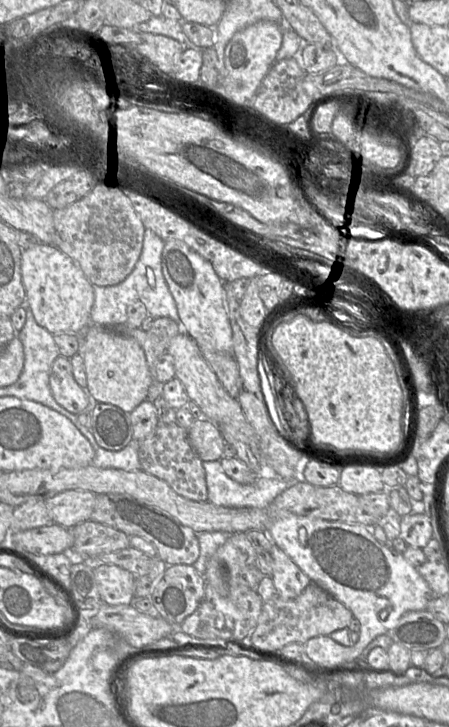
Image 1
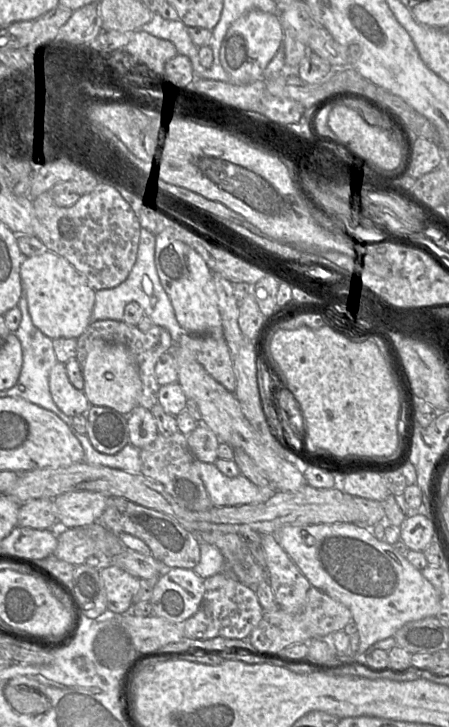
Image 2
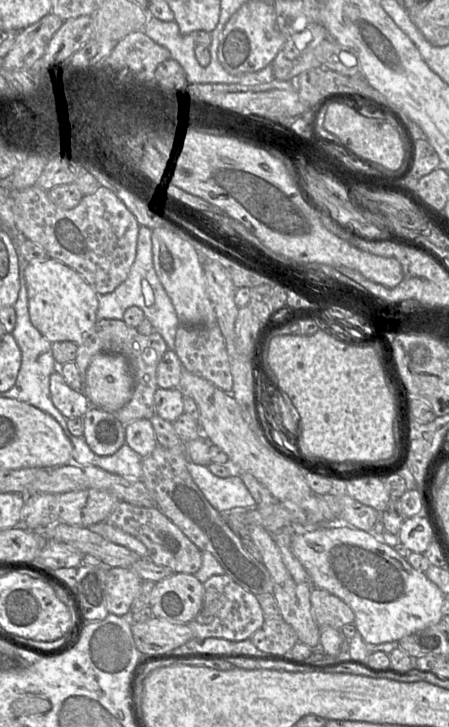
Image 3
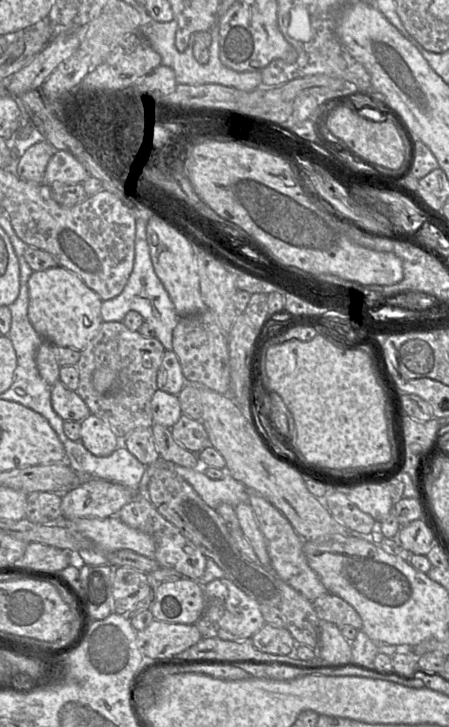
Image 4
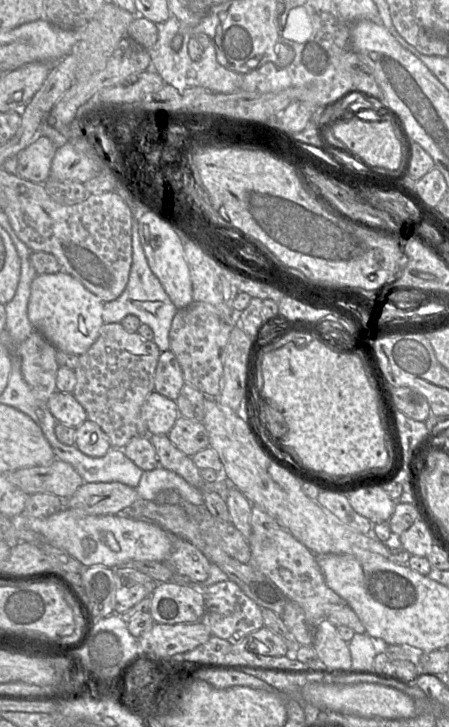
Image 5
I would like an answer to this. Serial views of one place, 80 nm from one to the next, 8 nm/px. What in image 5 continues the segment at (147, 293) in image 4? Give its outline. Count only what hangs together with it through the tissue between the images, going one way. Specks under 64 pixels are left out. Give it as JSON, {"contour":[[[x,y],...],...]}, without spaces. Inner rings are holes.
{"contour":[[[133,216],[132,223],[132,264],[127,285],[122,294],[111,301],[104,302],[102,319],[104,323],[121,323],[122,319],[133,314],[141,323],[147,324],[153,331],[153,341],[161,352],[170,349],[169,331],[177,312],[176,306],[164,290],[161,282],[152,272],[145,256],[139,233],[138,220]]]}

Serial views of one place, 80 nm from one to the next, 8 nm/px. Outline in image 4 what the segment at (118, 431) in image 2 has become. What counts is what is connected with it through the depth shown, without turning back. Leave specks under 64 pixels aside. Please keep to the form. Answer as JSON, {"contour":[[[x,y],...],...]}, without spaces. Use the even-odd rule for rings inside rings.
{"contour":[[[94,414],[84,418],[80,426],[80,442],[95,456],[108,456],[121,444],[109,423]]]}

